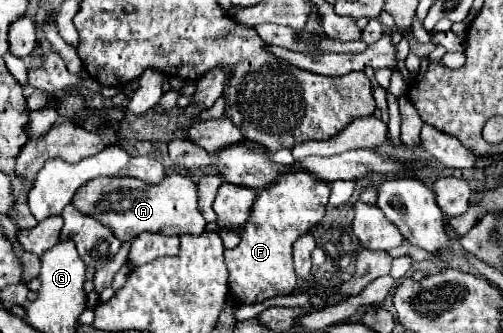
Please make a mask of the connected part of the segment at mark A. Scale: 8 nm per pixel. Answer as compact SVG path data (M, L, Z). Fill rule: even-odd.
M169 174L155 186L137 178L93 178L75 192L71 204L81 214L91 214L91 218L107 224L121 242L133 242L141 232L159 232L165 236L201 234L207 226L197 210L197 186L181 174Z

